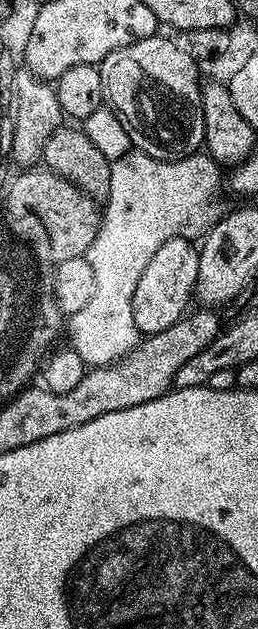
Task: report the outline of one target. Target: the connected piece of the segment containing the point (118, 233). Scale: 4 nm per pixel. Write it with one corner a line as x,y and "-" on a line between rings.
106,106
93,110
93,114
89,114
86,120
82,121
81,131
87,135
89,142
93,142
93,146
97,146
97,150
101,150
101,154
105,154
105,158
113,163
109,194
105,201
105,211
99,221
97,238
93,238
85,257
89,266
93,266
93,298
89,298
89,302
85,302
85,306
81,306
81,310
71,316
66,323
65,332
67,336
71,335
70,347
83,359
84,365
98,366
111,364
129,354
141,339
141,333
133,322
133,290
137,290
137,281
141,279
145,266
149,266
149,258
153,258
153,254
157,254
157,250
161,250
165,242
178,236
192,242
198,241
219,220
221,168
206,154
187,156
184,160
158,160
144,152
132,150
131,139
129,134
125,134
125,126
121,126
118,114

